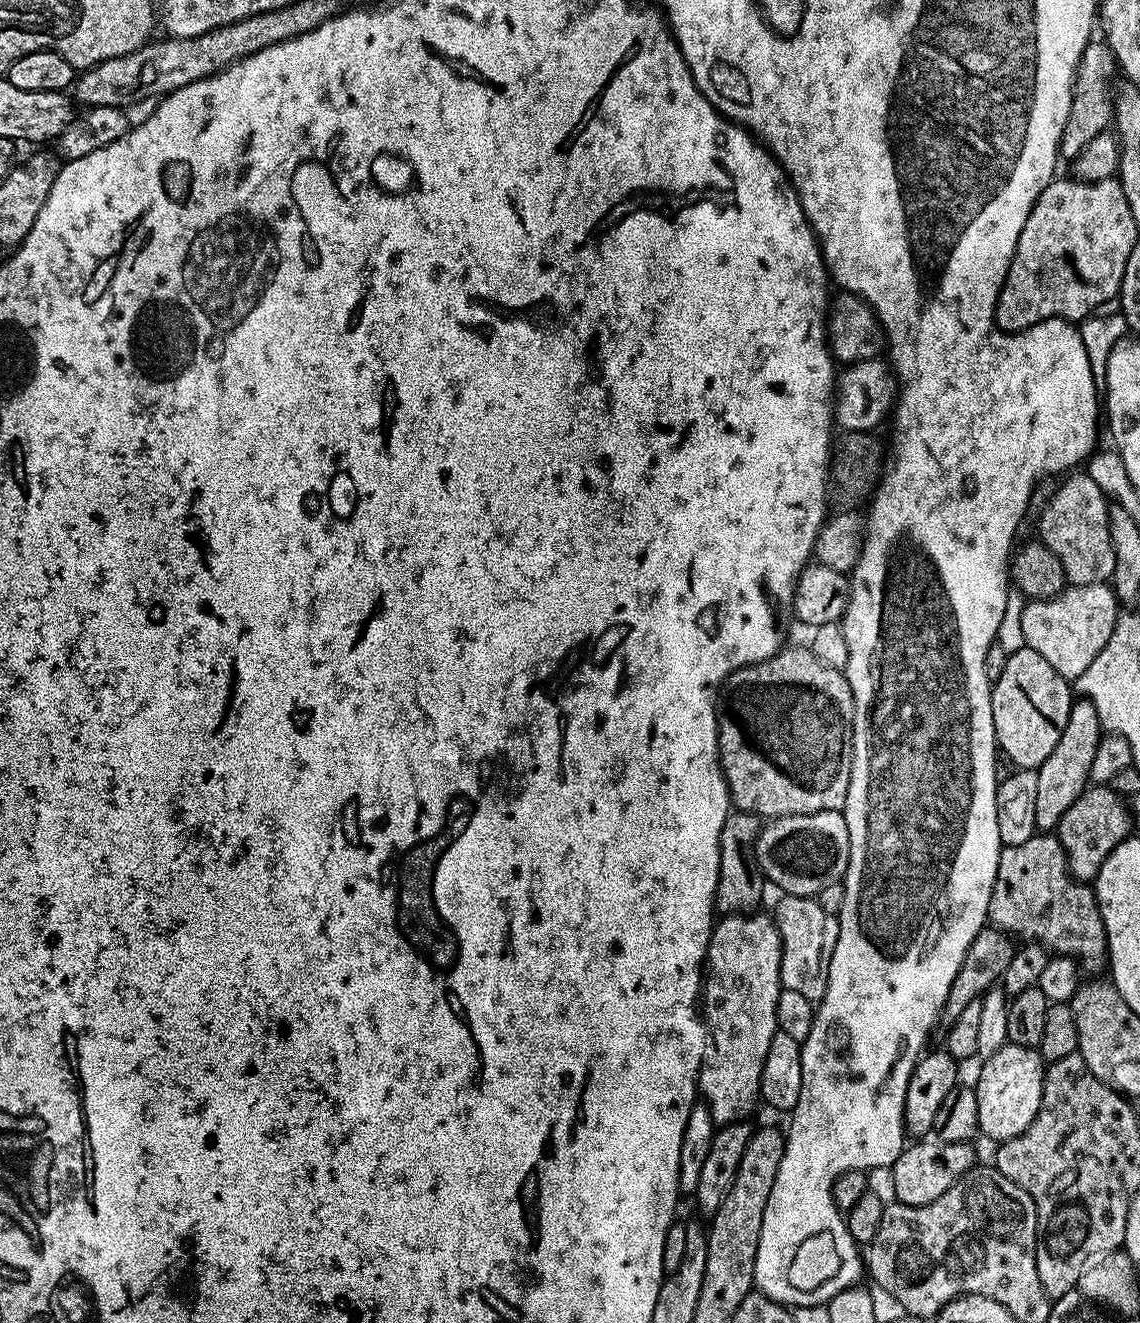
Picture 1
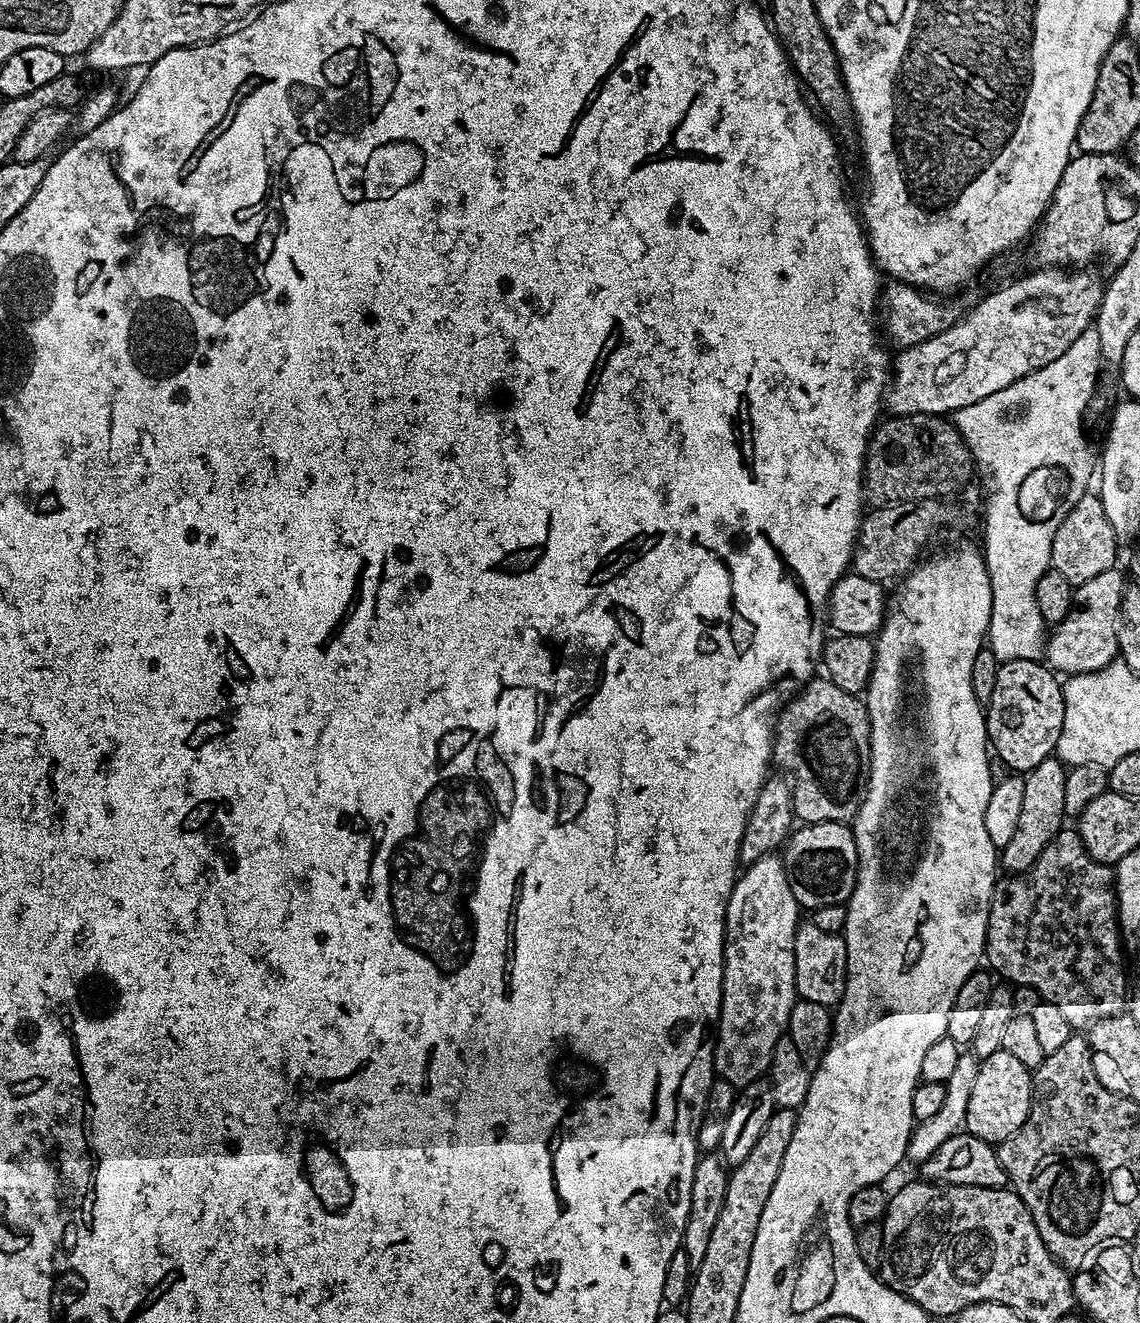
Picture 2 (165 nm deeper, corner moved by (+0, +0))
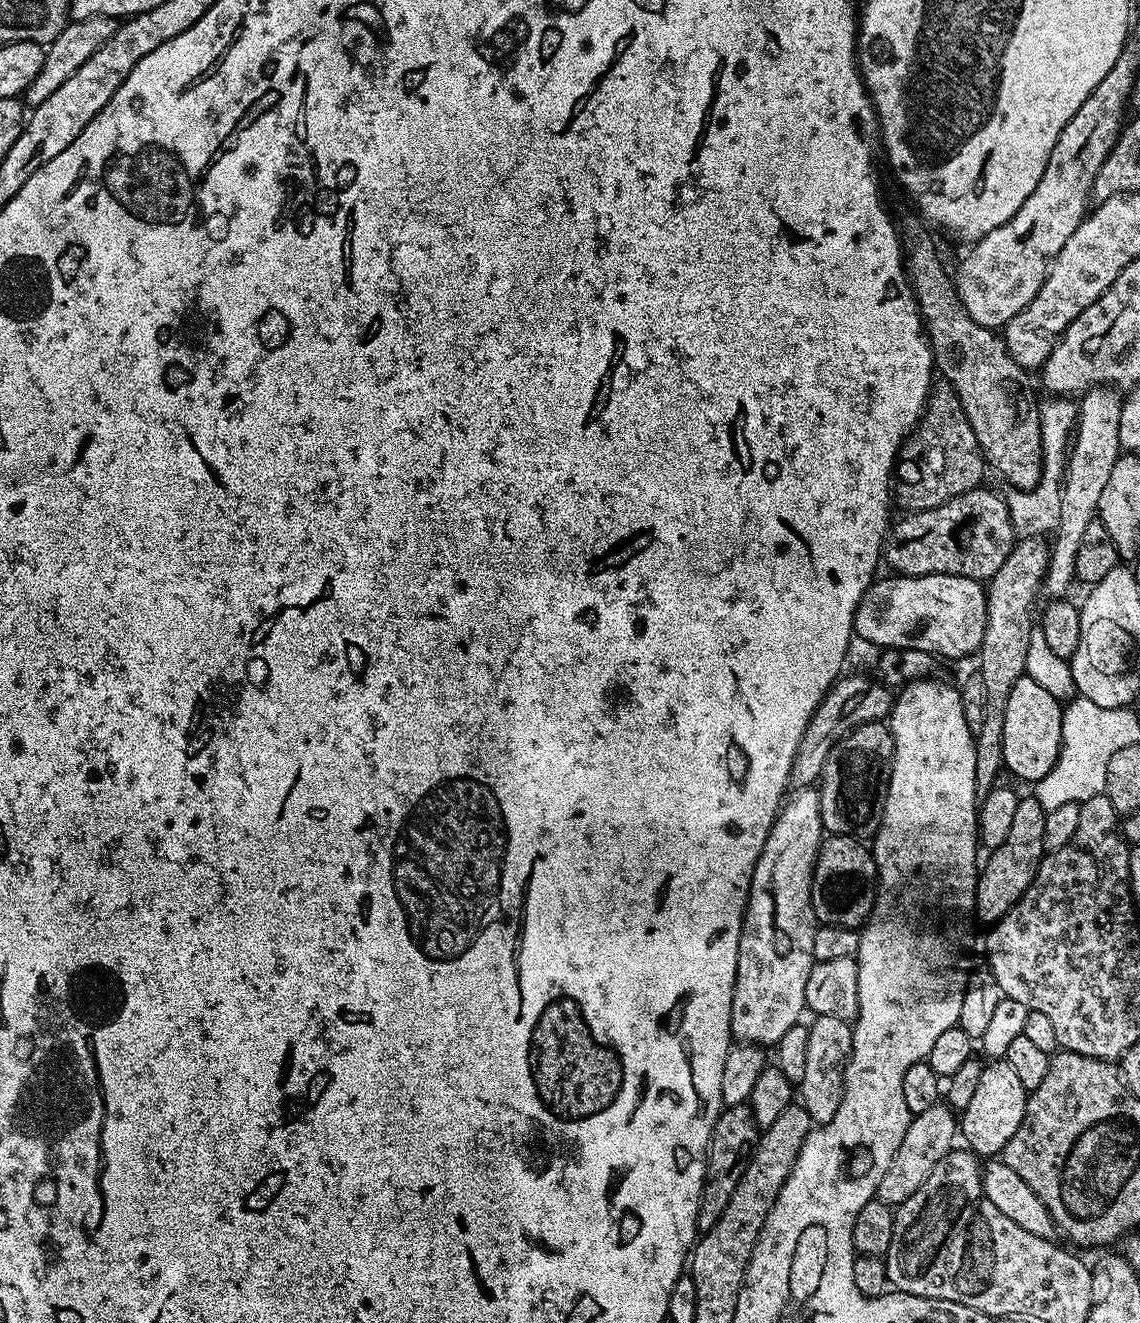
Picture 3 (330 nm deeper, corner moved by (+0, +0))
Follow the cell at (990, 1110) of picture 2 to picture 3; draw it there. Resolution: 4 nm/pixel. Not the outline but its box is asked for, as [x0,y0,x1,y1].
[958,1058,1028,1158]

